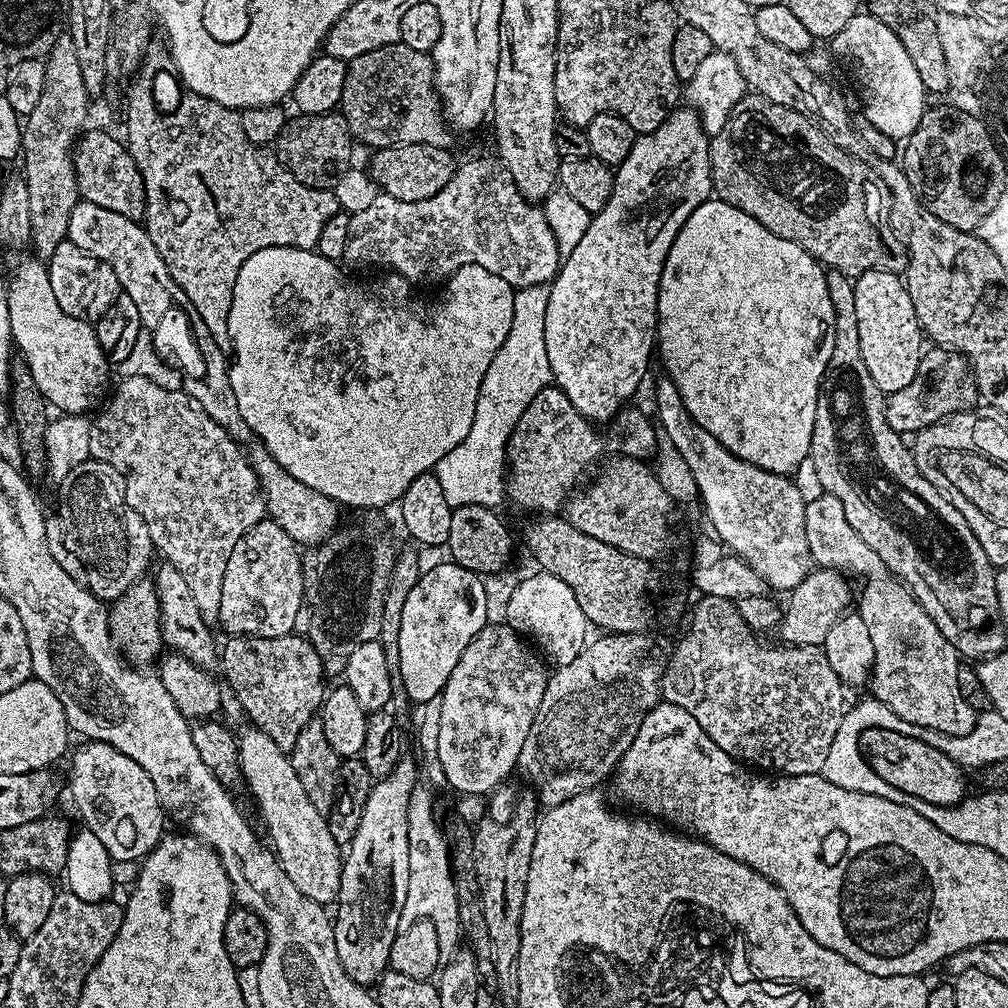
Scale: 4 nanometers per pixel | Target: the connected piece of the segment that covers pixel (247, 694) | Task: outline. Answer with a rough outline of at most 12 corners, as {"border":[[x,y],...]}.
{"border":[[307,635],[233,636],[219,667],[245,717],[283,752],[321,711]]}

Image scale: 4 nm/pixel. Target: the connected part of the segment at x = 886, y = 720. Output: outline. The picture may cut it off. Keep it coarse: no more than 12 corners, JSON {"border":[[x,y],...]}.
{"border":[[875,698],[851,705],[830,742],[822,775],[834,786],[901,801],[860,748],[871,728],[906,725]]}

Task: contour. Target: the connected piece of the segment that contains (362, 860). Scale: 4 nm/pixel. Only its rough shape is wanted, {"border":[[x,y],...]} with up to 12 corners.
{"border":[[416,764],[373,783],[340,866],[334,946],[389,971],[410,886]]}

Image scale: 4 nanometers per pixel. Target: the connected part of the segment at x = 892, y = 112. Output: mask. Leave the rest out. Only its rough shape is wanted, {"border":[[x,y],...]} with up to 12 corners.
{"border":[[858,14],[830,37],[862,115],[907,141],[926,93],[898,34]]}

